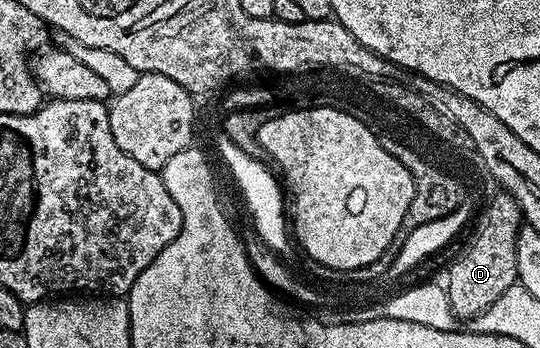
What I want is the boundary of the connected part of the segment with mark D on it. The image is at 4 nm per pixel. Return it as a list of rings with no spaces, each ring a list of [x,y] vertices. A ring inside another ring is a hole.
[[[499,194],[489,201],[484,212],[480,211],[475,216],[472,244],[453,261],[448,271],[448,303],[453,313],[461,315],[464,321],[471,321],[476,315],[482,314],[518,281],[516,242],[522,226],[522,214],[514,196]]]

